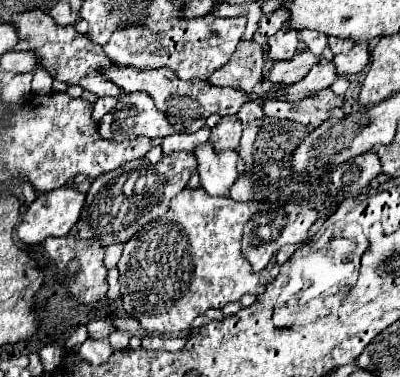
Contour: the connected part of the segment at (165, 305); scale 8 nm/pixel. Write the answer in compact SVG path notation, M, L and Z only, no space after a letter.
M185 188L173 200L165 218L149 222L125 246L117 262L121 300L129 316L141 322L141 328L157 334L177 334L191 328L195 316L209 308L223 308L229 302L239 302L243 294L257 294L259 280L251 264L241 252L241 232L251 220L251 210L233 198L219 198L205 194L203 188Z

